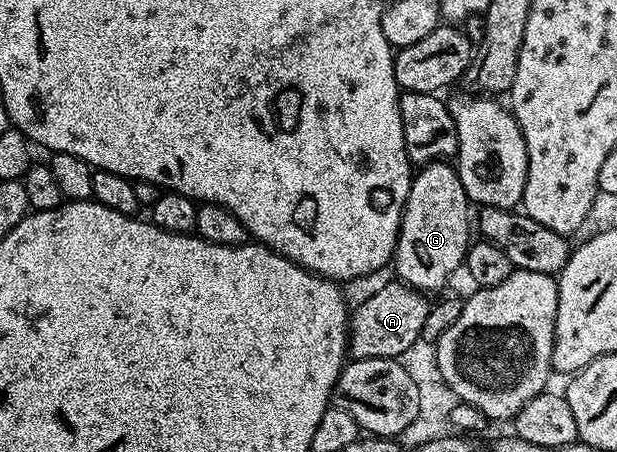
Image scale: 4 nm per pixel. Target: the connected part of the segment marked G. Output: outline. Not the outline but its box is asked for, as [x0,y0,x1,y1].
[395,160,470,295]

